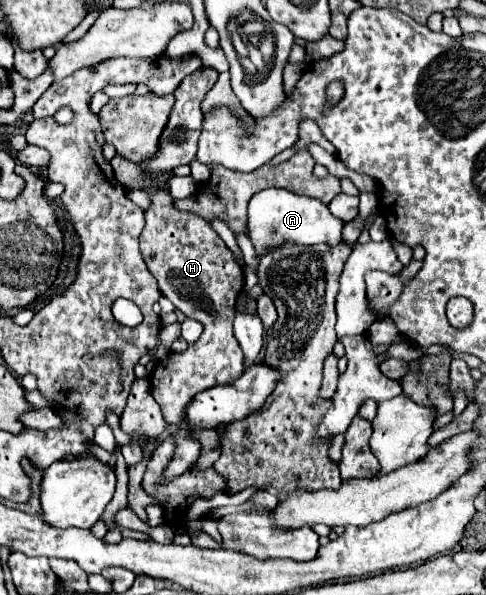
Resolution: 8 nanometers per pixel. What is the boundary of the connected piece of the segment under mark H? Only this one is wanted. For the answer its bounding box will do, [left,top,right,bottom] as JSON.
[140,174,244,426]

